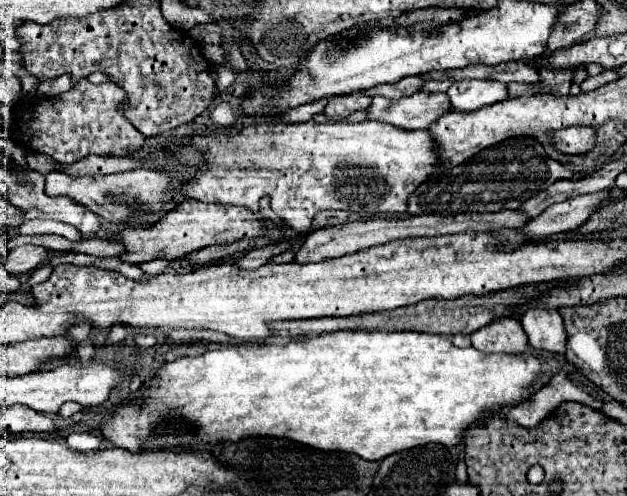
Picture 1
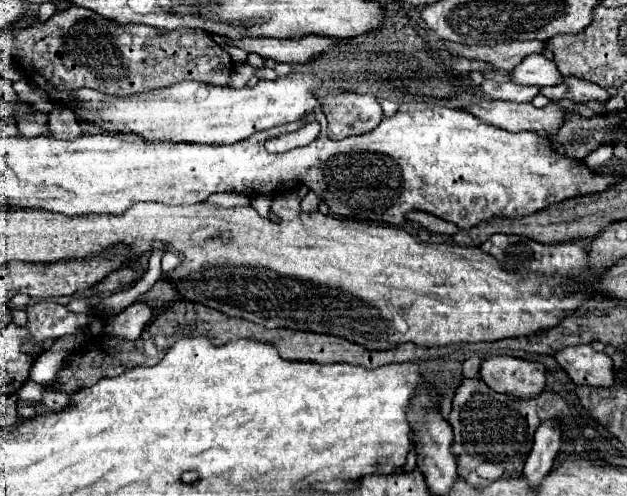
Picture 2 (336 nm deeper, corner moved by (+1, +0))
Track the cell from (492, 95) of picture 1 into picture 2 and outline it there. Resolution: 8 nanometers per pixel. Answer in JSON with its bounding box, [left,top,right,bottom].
[482,80,540,102]

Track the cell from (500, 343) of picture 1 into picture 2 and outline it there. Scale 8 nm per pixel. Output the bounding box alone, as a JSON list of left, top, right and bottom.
[480,356,546,398]

